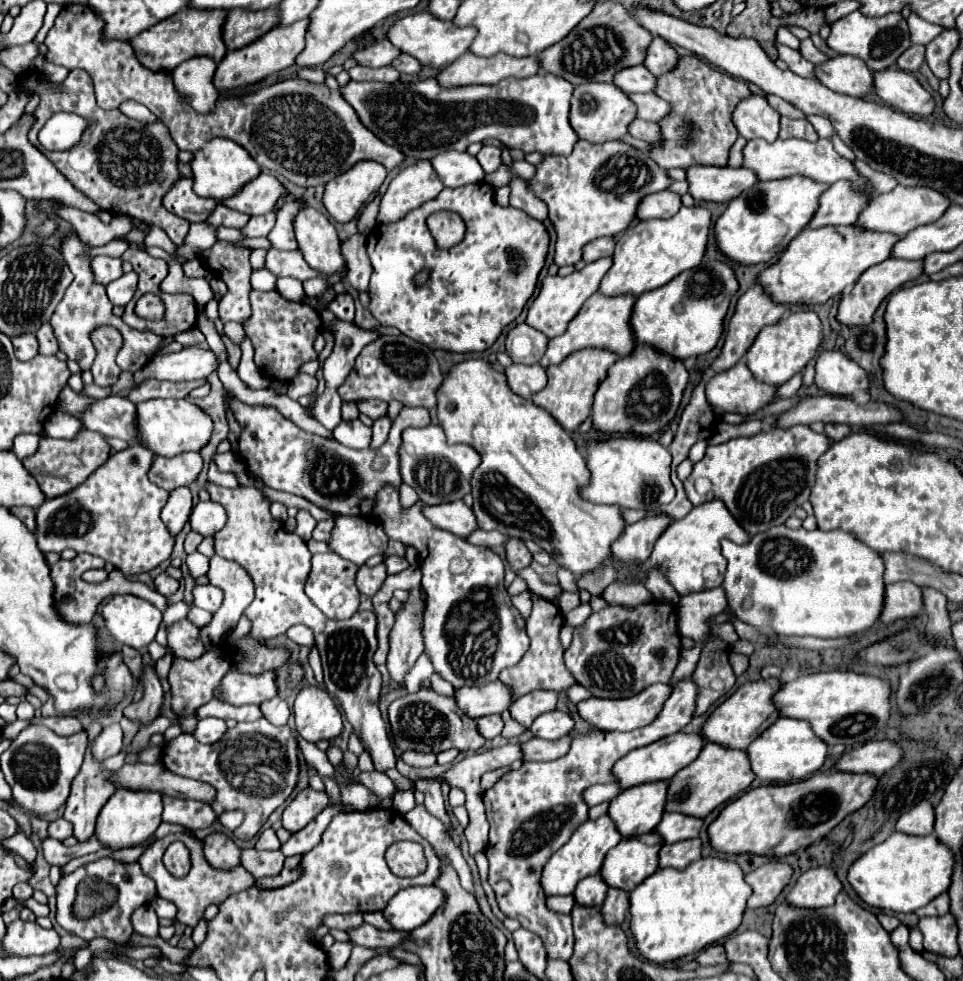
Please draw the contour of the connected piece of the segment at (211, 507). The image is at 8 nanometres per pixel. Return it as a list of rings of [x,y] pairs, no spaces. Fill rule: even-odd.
[[[198,502],[190,514],[190,528],[204,538],[214,536],[226,524],[226,512],[216,502]]]

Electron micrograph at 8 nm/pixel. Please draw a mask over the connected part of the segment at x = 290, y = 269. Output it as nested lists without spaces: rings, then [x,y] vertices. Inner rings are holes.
[[[268,250],[264,264],[274,276],[292,276],[300,282],[308,278],[320,278],[320,272],[308,268],[300,250]]]

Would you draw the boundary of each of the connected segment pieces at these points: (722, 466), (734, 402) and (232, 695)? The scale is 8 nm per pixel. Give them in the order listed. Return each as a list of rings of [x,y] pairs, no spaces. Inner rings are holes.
[[[792,426],[788,430],[772,428],[768,432],[760,432],[750,438],[732,438],[724,444],[706,448],[704,458],[694,464],[692,474],[684,480],[684,490],[686,490],[688,500],[694,506],[700,506],[708,500],[722,500],[726,504],[726,508],[730,510],[730,514],[736,518],[736,522],[750,536],[754,536],[758,532],[766,532],[772,526],[784,524],[794,514],[794,510],[808,500],[810,490],[816,480],[816,462],[828,450],[828,446],[830,446],[830,440],[824,434],[812,432],[808,426]],[[698,478],[708,478],[712,482],[710,492],[706,492],[702,496],[696,492],[694,482]]]
[[[736,364],[706,382],[708,404],[718,412],[756,414],[776,394],[776,386],[760,384],[746,364]]]
[[[228,672],[218,684],[214,698],[228,704],[260,704],[276,696],[274,672],[264,672],[258,676],[252,674],[232,674]]]

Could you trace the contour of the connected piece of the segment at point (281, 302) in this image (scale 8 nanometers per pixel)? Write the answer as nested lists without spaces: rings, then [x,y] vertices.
[[[252,290],[250,304],[252,304],[252,310],[256,312],[252,312],[250,320],[246,322],[246,336],[252,340],[256,366],[274,380],[290,382],[294,376],[300,374],[302,364],[318,358],[312,344],[316,334],[322,330],[320,314],[306,304],[284,300],[276,290],[272,292]]]

